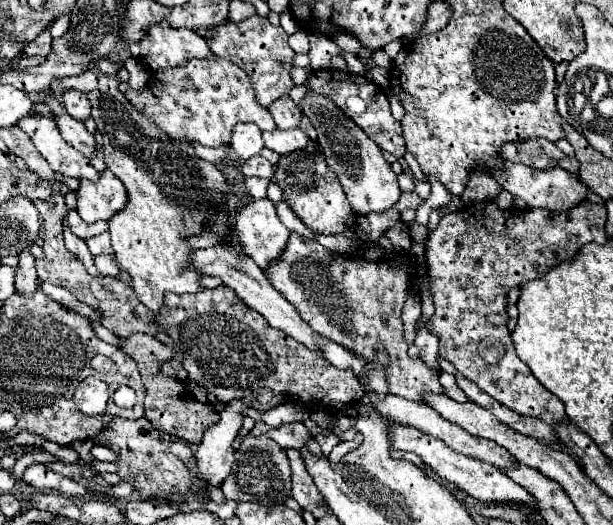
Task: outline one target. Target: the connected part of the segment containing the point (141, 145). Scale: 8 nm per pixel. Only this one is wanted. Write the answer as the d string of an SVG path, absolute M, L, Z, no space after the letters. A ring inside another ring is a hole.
M99 76L99 86L91 90L87 96L93 106L91 114L95 118L97 130L103 134L105 164L115 176L121 178L129 194L127 208L123 208L117 216L113 216L113 220L109 220L113 250L115 250L115 256L121 268L129 272L137 298L153 314L159 314L165 292L195 294L203 290L203 286L199 284L201 272L197 272L197 268L189 264L193 248L189 246L187 238L201 236L207 224L215 218L215 212L219 210L219 206L225 206L227 192L229 192L227 180L215 164L199 158L195 154L195 148L189 142L179 142L179 140L169 138L151 118L137 112L131 106L131 102L125 98L125 94L119 90L119 82L115 78Z

